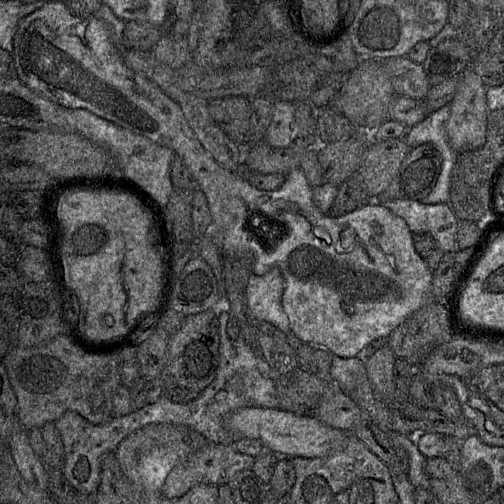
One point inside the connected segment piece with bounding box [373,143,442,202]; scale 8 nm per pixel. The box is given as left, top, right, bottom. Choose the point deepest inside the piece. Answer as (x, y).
(418, 174)

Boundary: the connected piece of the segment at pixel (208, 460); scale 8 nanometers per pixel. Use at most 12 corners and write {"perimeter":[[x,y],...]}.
{"perimeter":[[207,443],[161,488],[179,498],[198,484],[227,484],[255,457]]}

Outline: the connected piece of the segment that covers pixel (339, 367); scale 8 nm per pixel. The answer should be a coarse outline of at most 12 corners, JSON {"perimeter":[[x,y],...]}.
{"perimeter":[[333,355],[329,380],[363,413],[376,392],[363,359]]}

